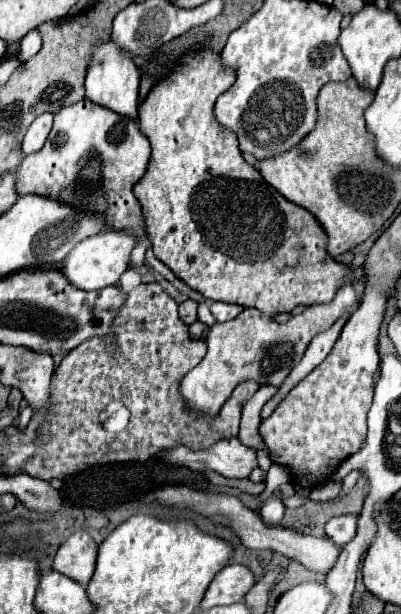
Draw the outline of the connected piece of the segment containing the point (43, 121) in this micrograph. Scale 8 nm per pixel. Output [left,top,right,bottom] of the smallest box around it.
[22,114,52,154]

